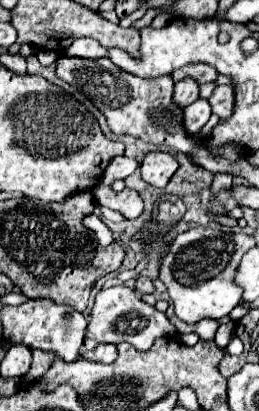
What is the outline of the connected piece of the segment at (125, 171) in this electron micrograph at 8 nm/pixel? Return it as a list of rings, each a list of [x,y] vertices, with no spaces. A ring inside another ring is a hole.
[[[119,156],[119,158],[113,158],[113,162],[107,166],[107,170],[103,172],[101,180],[97,184],[107,184],[111,186],[113,180],[119,180],[119,178],[127,178],[129,174],[133,174],[133,170],[139,168],[139,160],[135,158],[125,158],[125,156]]]

